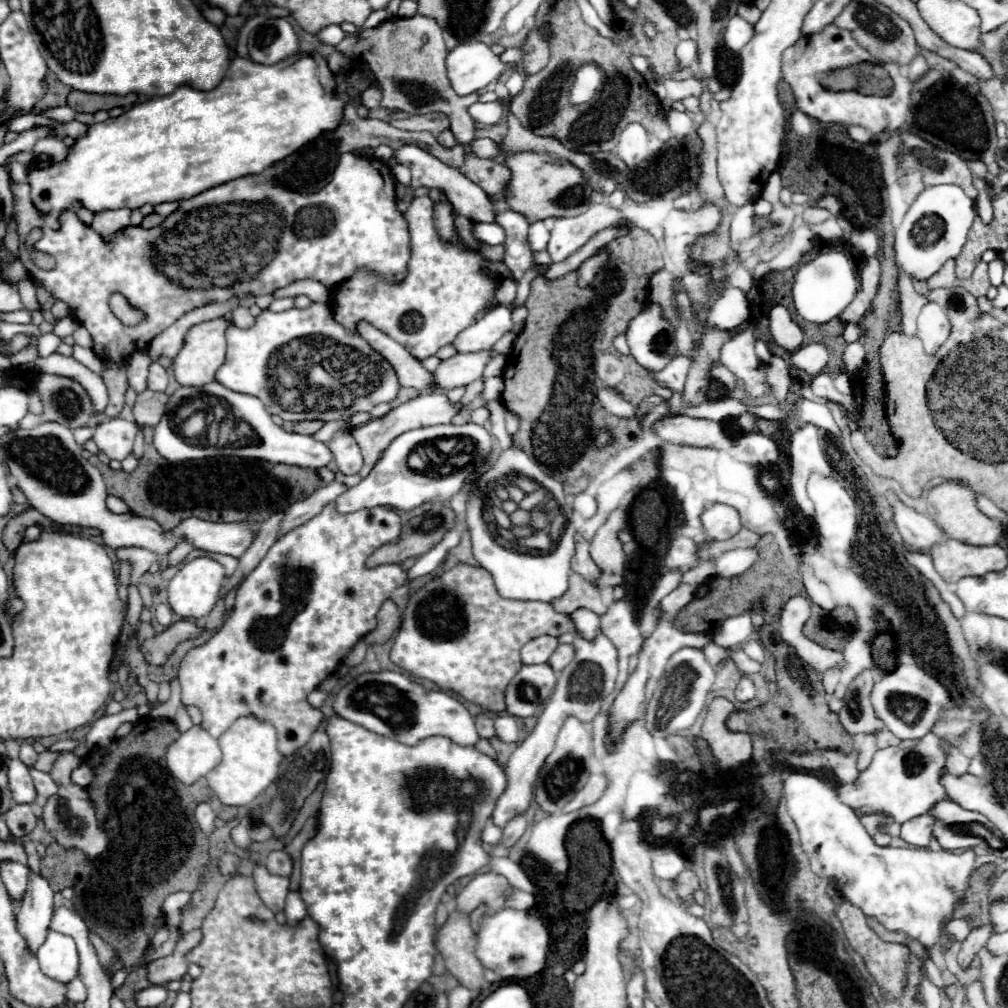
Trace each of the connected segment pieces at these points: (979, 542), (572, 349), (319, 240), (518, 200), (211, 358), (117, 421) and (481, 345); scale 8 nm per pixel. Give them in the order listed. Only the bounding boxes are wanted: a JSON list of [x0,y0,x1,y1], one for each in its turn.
[[928,480,1004,546],[502,226,672,494],[10,152,410,362],[506,152,594,222],[174,316,232,386],[92,418,138,460],[454,308,512,352]]

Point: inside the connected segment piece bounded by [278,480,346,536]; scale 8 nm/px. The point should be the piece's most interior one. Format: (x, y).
(297, 514)

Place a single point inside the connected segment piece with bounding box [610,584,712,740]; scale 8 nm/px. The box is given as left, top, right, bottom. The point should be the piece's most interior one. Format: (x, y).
(630, 705)

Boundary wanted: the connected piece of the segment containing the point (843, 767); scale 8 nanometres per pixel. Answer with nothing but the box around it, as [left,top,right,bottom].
[820,750,858,782]

